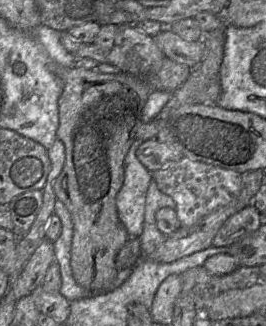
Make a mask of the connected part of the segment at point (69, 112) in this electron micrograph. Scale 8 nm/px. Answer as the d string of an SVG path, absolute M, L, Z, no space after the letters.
M165 57L157 72L145 76L125 72L101 73L95 69L64 67L55 62L49 63L49 69L62 84L56 137L64 143L65 161L60 174L54 180L53 188L56 198L66 206L72 218L73 236L70 251L72 275L76 283L91 294L107 293L109 285L118 273L116 257L129 239L118 217L116 198L124 182L126 154L135 141L138 127L143 123L143 107L154 90L176 91L189 77L190 67Z

